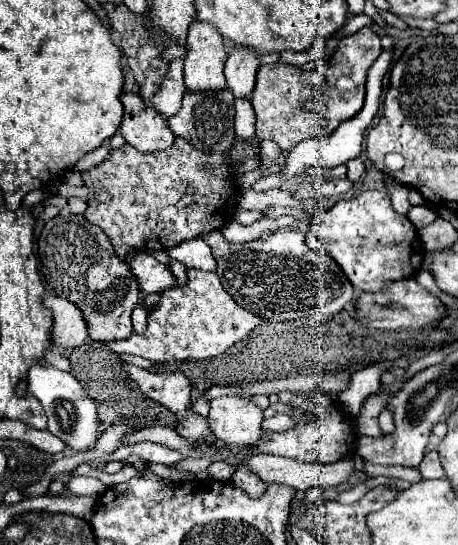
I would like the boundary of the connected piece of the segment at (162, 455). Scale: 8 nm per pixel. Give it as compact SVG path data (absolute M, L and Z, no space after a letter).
M141 441L129 447L121 447L119 451L113 453L113 459L127 459L127 457L139 457L145 463L161 463L161 465L173 465L177 461L181 461L181 453L173 451L165 445L159 443L151 443L151 441Z

